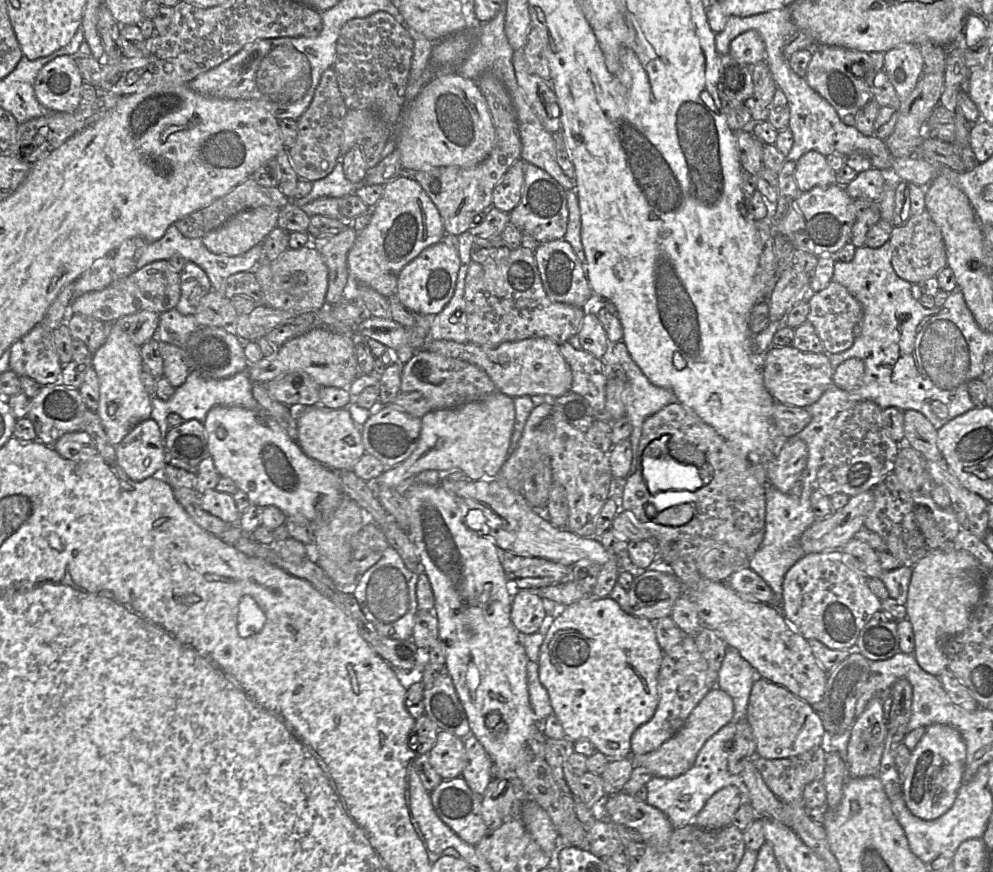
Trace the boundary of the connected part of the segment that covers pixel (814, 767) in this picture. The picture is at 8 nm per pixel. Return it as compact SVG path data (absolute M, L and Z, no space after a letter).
M826 746L782 759L755 756L753 761L769 789L788 805L804 805L803 791L814 780L823 780Z

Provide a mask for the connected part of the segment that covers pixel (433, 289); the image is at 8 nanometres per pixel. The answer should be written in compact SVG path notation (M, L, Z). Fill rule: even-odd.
M441 240L426 247L402 269L396 286L396 296L407 309L415 313L436 315L451 300L456 288L459 269L459 249Z

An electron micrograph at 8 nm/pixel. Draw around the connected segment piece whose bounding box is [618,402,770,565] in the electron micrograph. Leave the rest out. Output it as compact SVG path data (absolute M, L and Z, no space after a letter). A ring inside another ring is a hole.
M671 403L657 413L648 417L642 427L642 434L634 458L634 466L625 479L622 507L620 512L630 512L654 537L654 544L658 547L658 556L662 562L671 565L675 560L683 556L690 556L695 561L706 551L719 545L727 545L743 551L748 558L752 558L760 547L765 533L765 488L770 485L767 481L766 465L753 463L747 457L748 454L740 453L739 448L733 448L731 443L720 436L715 429L703 422L692 409L680 404ZM661 436L668 436L668 450L670 456L681 464L693 465L699 469L703 480L703 486L695 492L685 490L671 490L652 495L644 481L642 474L642 456L645 447L653 440ZM690 504L694 509L694 516L690 522L679 527L670 527L656 523L656 516L663 510L679 505Z

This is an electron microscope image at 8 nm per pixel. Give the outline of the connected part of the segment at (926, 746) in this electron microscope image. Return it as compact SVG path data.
M933 724L917 746L911 751L910 759L902 774L902 792L910 812L923 820L935 820L953 805L963 784L966 765L966 744L957 729L945 724Z

